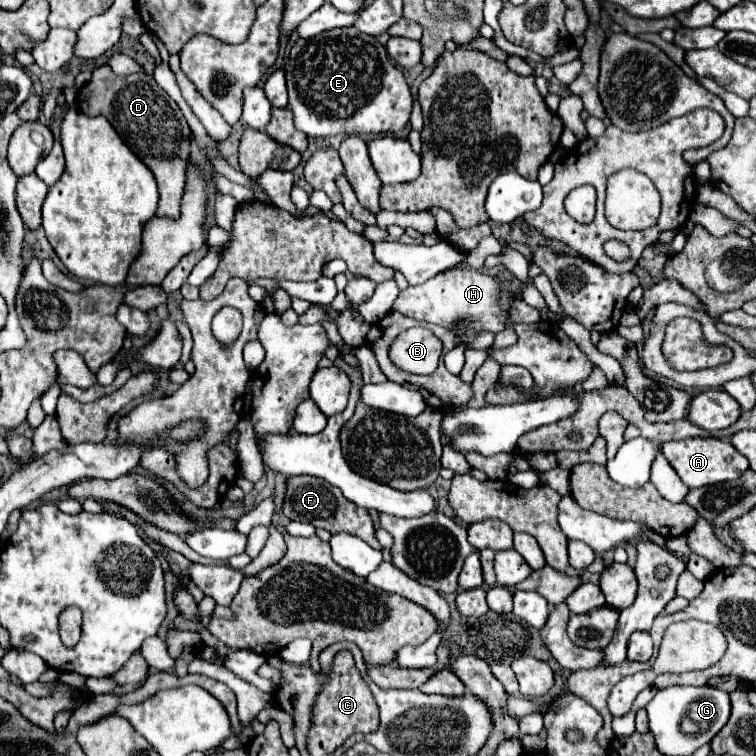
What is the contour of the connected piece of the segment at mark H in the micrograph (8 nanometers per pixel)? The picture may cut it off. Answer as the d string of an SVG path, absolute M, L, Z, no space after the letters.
M449 269L425 281L423 285L403 289L393 303L393 311L399 311L411 319L437 323L445 329L451 329L455 323L465 321L471 325L473 333L479 333L479 331L499 333L505 329L505 323L509 317L507 309L501 307L499 293L501 293L501 287L497 279L491 275L485 275L473 269Z

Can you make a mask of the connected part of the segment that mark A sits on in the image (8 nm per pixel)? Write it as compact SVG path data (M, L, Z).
M693 437L693 439L681 439L681 441L669 441L661 447L665 459L669 465L677 471L681 481L687 487L703 487L711 483L723 483L723 481L735 481L743 471L749 469L747 459L731 445L729 439L713 439L713 437Z

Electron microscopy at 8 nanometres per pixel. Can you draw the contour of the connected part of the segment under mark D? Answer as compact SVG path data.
M107 65L93 69L93 79L77 93L77 107L95 117L103 115L125 141L125 145L153 171L159 187L159 217L179 219L183 191L187 183L187 163L191 155L191 129L177 103L163 91L151 75L119 77Z

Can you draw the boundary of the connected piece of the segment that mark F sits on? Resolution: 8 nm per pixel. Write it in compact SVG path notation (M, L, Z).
M309 475L291 477L289 483L287 483L287 495L285 495L285 503L283 503L283 513L291 521L311 523L315 527L327 529L333 535L335 533L349 533L349 535L361 537L373 549L381 547L377 543L377 539L375 539L375 527L373 527L373 519L369 517L369 513L365 509L361 509L361 507L355 507L355 503L345 499L345 495L337 487L333 487L331 483L327 483L323 479L309 477Z

